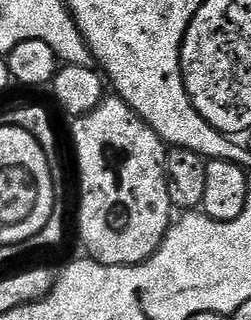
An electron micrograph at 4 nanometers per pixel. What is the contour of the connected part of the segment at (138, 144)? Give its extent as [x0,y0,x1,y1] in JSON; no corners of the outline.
[71,95,174,265]

